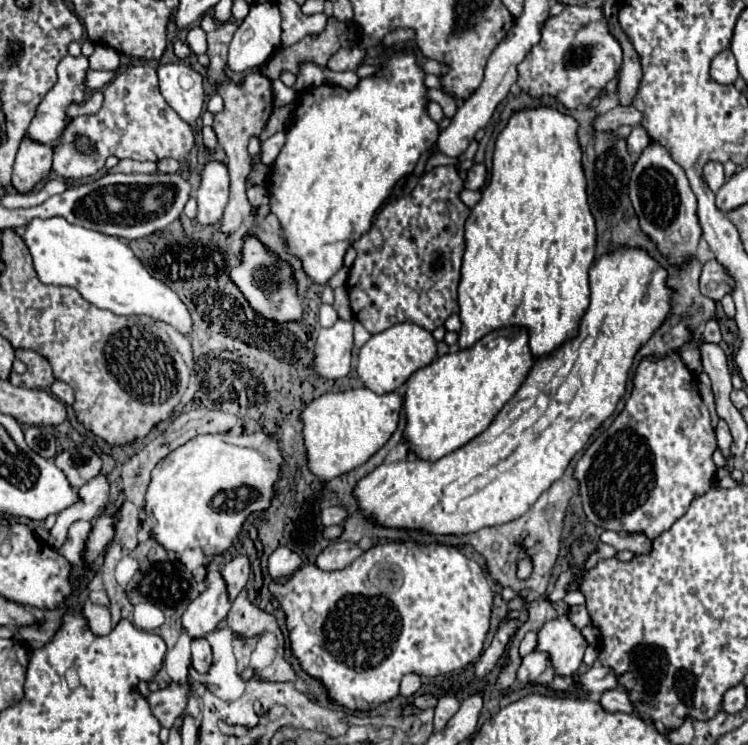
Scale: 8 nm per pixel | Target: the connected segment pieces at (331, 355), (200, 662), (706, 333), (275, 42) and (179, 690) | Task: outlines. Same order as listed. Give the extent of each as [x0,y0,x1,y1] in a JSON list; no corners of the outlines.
[[311,319,353,379],[191,637,211,673],[701,319,721,343],[227,3,281,73],[149,683,189,727]]

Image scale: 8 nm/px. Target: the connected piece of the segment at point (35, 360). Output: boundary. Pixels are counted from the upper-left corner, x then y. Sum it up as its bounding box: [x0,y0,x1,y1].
[9,349,55,389]

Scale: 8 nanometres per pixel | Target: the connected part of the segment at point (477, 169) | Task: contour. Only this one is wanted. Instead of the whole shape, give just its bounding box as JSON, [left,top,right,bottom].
[465,163,487,189]

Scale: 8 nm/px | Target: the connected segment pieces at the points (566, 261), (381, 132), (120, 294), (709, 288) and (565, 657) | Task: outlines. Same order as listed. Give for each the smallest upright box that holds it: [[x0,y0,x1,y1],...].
[[459,107,595,359],[269,49,439,283],[23,217,191,333],[699,259,731,301],[535,615,587,675]]

